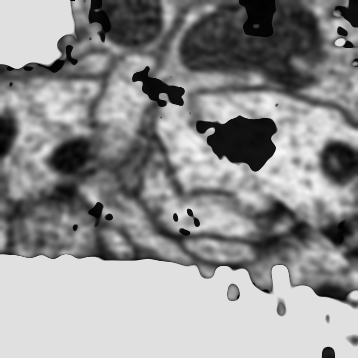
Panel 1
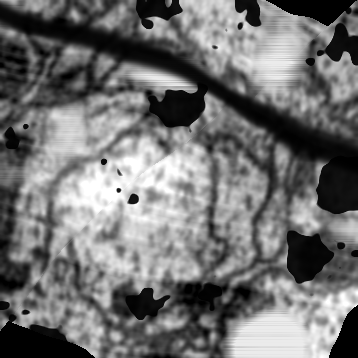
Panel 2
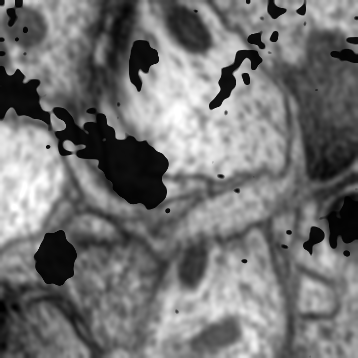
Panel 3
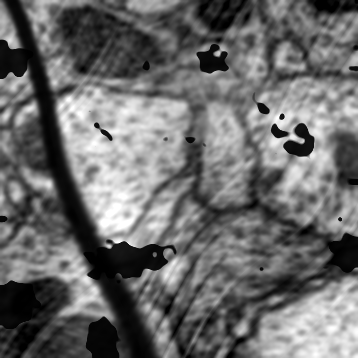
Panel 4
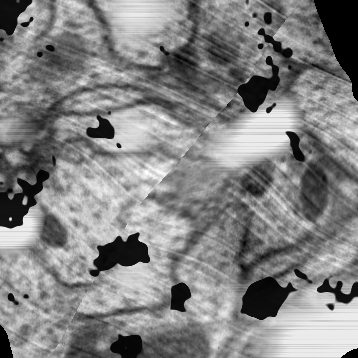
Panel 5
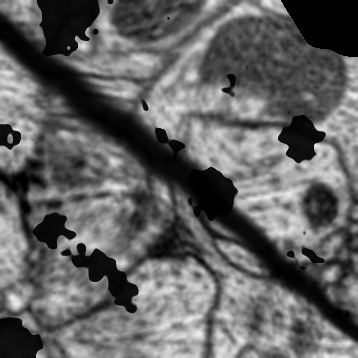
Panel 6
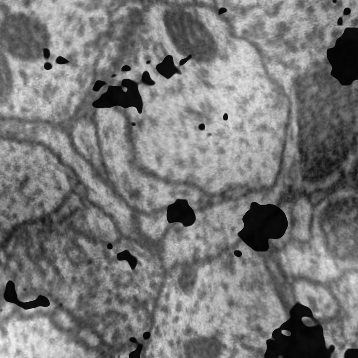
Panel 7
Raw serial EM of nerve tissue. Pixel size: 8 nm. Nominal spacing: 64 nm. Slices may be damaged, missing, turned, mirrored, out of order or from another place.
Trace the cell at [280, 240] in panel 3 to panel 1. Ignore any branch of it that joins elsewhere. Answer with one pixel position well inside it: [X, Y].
[93, 64]

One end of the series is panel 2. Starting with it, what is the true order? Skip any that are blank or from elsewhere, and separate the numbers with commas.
2, 5, 6, 1, 3, 7, 4

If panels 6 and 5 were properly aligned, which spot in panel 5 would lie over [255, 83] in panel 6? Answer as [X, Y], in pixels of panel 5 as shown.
[150, 332]

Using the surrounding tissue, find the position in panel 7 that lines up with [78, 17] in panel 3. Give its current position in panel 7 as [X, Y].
[85, 25]

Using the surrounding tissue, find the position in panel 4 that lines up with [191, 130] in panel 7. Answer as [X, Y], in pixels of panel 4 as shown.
[104, 187]

